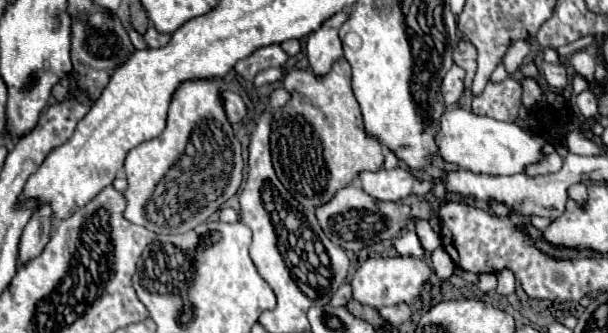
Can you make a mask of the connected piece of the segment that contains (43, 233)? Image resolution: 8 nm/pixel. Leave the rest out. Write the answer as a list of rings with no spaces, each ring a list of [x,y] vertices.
[[[42,207],[32,215],[20,239],[20,259],[24,263],[34,259],[34,255],[42,251],[46,239],[50,239],[50,229],[52,229],[52,211],[50,207]]]

